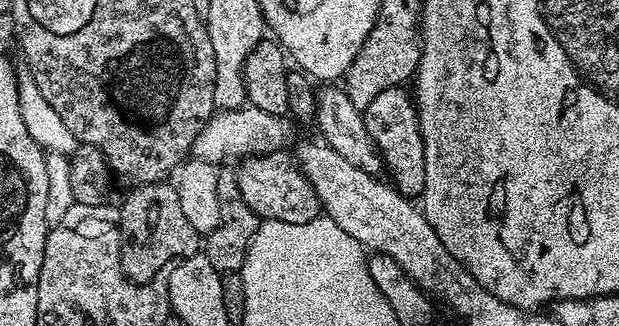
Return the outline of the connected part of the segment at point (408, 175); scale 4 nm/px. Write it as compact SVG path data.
M403 86L385 88L361 113L382 165L391 173L391 185L406 198L414 199L422 195L425 188L425 148L412 95L405 91Z

